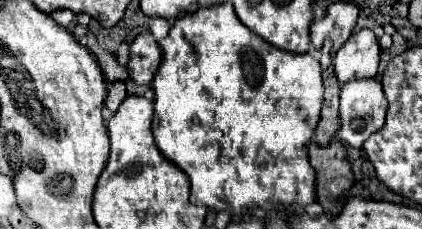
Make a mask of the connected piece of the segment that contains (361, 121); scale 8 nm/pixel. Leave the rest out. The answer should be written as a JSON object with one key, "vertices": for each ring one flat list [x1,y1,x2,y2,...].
{"vertices":[[378,76,352,80,344,84,340,94,340,128,336,136,352,148,362,148,364,140,374,132,378,132,386,122,386,108,388,104,386,104,386,96,382,92,382,82,378,80]]}

